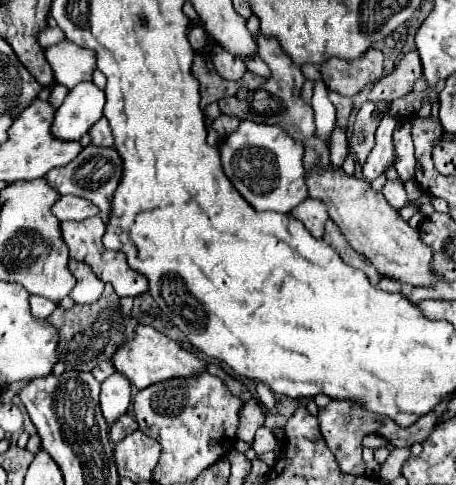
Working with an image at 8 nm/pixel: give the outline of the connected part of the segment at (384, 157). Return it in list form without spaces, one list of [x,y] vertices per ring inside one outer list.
[[[385,115],[381,119],[381,125],[375,133],[375,147],[371,149],[365,165],[363,165],[363,177],[367,181],[377,179],[377,175],[383,175],[389,167],[393,167],[393,129],[397,119],[393,115]]]

